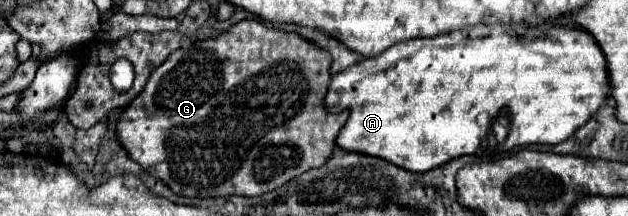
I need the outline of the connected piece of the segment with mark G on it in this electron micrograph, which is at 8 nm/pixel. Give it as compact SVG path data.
M240 20L216 38L174 50L150 74L138 98L122 112L116 130L118 142L134 162L182 196L218 198L272 192L288 180L320 168L338 148L336 138L348 116L332 116L324 106L332 78L330 66L330 52L312 40L296 32L266 28L258 20Z

